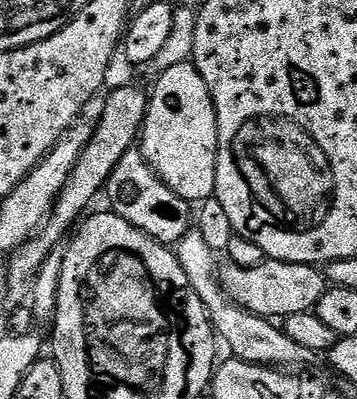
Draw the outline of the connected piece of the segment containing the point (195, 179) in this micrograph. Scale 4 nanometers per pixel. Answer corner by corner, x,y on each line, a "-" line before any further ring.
191,61
177,63
177,67
169,67
154,79
155,90
150,90
147,114
141,126
143,157
181,199
192,203
212,200
217,179
219,132
209,87
205,87
205,79
201,79

